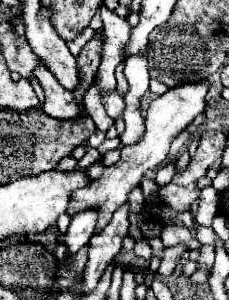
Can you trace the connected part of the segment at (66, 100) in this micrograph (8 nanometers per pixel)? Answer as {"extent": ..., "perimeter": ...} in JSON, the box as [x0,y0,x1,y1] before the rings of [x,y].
{"extent":[34,67,84,121],"perimeter":[[[46,67],[34,69],[34,75],[36,75],[36,79],[40,81],[40,85],[46,93],[44,95],[46,101],[42,105],[46,115],[50,115],[54,119],[64,119],[64,121],[72,119],[74,121],[84,113],[80,101],[70,91],[62,89],[62,85],[58,85],[58,79]]]}

